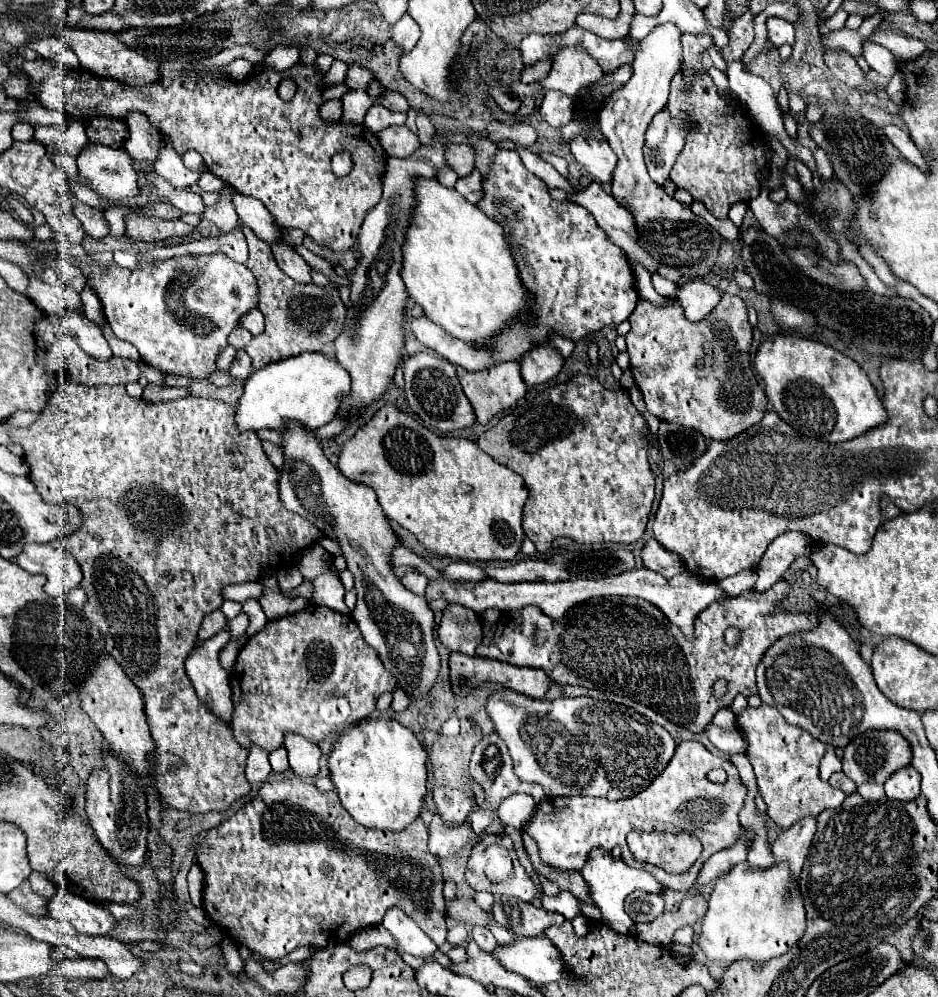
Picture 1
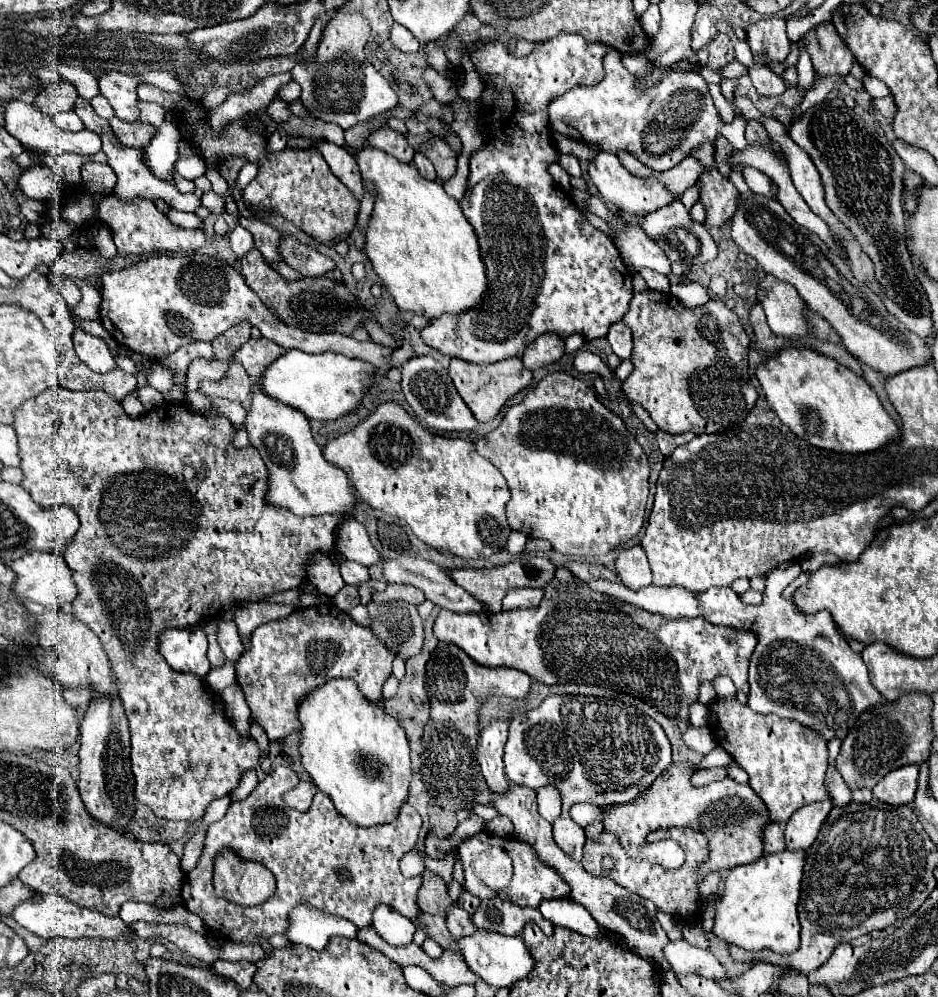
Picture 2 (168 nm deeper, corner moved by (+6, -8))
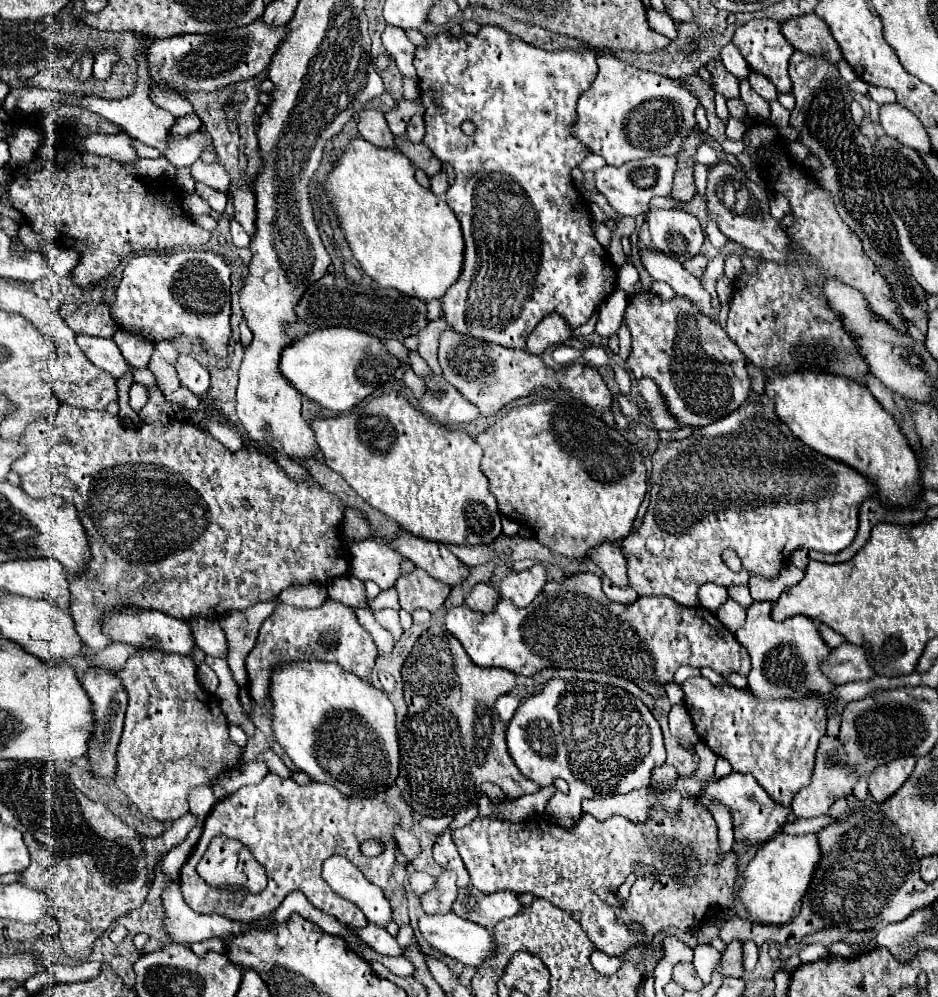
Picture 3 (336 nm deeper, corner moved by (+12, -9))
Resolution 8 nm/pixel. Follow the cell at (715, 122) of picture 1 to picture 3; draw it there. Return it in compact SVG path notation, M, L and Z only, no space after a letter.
M710 220L710 222L708 222L708 226L706 226L706 236L708 236L708 240L712 242L712 246L714 246L716 250L724 248L724 244L728 242L728 240L726 240L726 236L720 232L720 228L718 228L716 220Z

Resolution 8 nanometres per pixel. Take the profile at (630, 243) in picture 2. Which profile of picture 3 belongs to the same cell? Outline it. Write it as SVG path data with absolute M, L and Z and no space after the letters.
M642 250L640 254L644 268L654 280L662 280L674 288L678 296L690 298L694 304L702 306L704 314L710 314L710 294L700 286L700 280L682 268L680 262L656 250Z

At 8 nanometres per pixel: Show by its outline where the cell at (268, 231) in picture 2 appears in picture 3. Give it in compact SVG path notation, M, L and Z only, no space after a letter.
M230 186L234 198L234 220L252 238L256 234L256 198L248 186Z

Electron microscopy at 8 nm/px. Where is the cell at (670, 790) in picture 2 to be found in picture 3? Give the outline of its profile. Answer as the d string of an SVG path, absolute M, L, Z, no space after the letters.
M732 772L730 776L724 776L708 784L698 800L704 808L708 808L710 802L728 806L732 814L732 824L734 824L734 840L736 844L742 844L742 846L762 846L764 842L768 842L784 826L790 814L790 808L780 808L778 804L774 804L764 792L764 788L760 788L760 784L756 784L752 776L738 774L738 772Z

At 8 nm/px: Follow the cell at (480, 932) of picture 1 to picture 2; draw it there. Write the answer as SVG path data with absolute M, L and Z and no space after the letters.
M454 901L446 913L446 927L454 937L472 935L476 931L474 923L470 921L470 915L462 909L462 905L458 901Z

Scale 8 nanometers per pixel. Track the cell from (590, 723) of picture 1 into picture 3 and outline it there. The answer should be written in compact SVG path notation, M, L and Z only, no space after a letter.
M550 680L540 694L530 696L518 706L506 730L506 744L510 758L524 778L540 786L548 786L554 778L562 778L568 782L570 796L576 796L576 800L596 798L602 790L612 794L626 794L634 788L644 788L650 784L652 768L666 762L660 724L642 704L642 700L620 688L596 682Z

